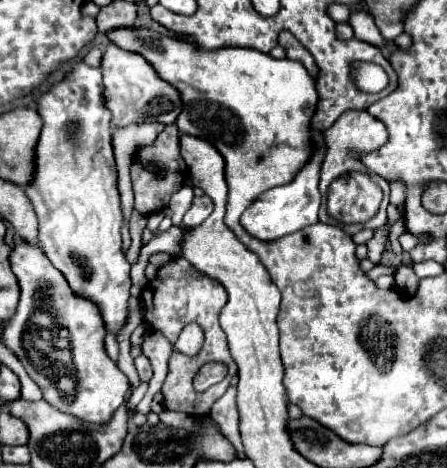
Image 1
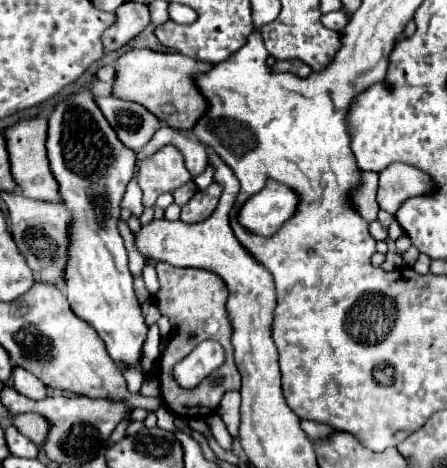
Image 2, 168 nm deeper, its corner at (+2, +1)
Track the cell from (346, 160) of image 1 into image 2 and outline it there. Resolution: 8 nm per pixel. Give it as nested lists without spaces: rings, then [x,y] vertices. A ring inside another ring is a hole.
[[[360,172],[360,188],[352,192],[352,206],[356,206],[358,214],[366,220],[366,222],[374,222],[376,214],[378,214],[378,202],[376,202],[376,190],[378,190],[378,173]]]

